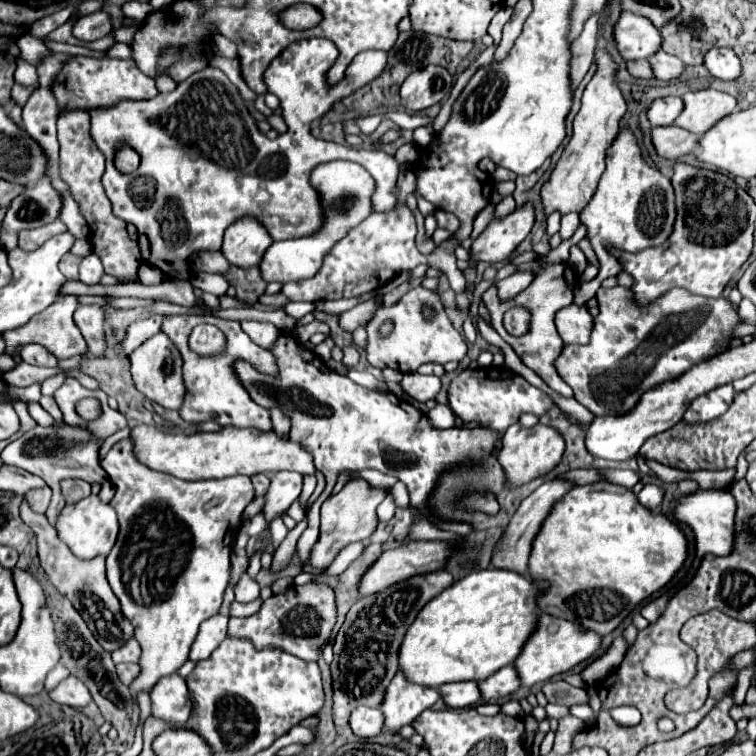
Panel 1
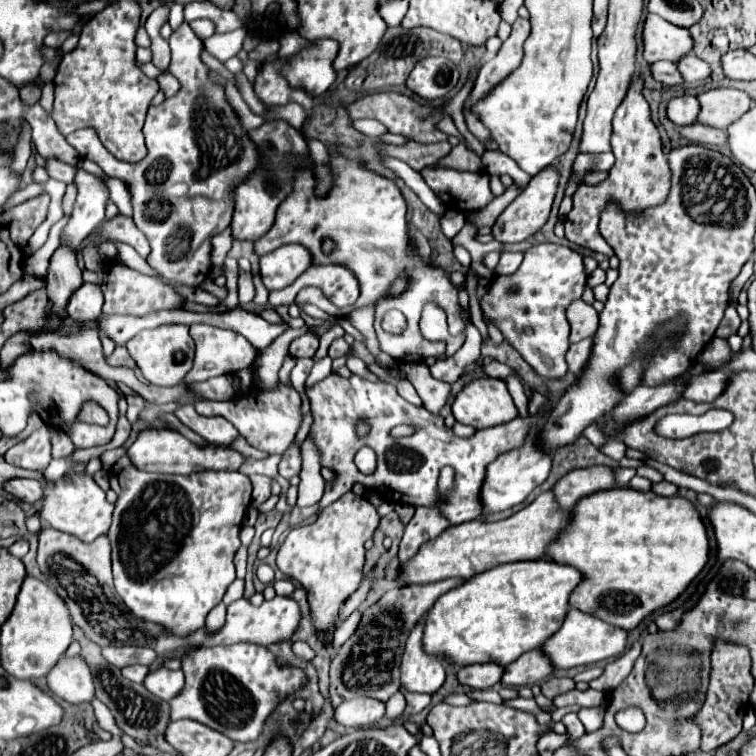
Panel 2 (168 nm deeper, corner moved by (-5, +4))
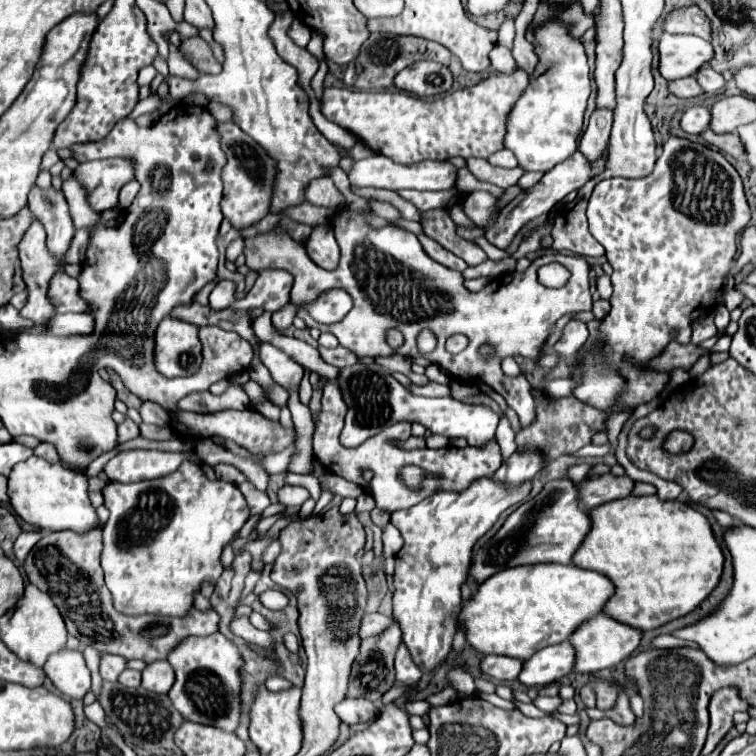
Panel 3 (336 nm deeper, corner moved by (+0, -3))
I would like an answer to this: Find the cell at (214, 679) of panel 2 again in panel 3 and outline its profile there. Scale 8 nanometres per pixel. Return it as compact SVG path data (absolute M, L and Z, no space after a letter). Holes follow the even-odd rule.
M221 632L209 638L187 638L169 654L169 664L175 670L175 684L169 690L173 708L189 722L207 724L225 732L235 732L241 716L241 666L239 648Z

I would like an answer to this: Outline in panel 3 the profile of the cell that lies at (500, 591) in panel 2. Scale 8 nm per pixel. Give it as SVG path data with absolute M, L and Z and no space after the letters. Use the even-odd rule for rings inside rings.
M573 564L517 566L487 578L479 590L461 604L457 630L463 630L467 644L481 654L529 660L537 650L565 642L581 622L601 612L603 602L611 594L613 584L607 576Z

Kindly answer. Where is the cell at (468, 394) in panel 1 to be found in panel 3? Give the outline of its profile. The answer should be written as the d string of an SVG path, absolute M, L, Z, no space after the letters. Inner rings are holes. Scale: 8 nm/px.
M375 362L343 368L337 382L349 406L345 426L341 430L341 444L347 448L363 444L367 438L375 434L377 426L387 426L401 420L421 422L433 434L441 434L447 438L465 438L469 446L483 446L485 442L495 438L499 416L491 408L465 404L453 398L417 398Z

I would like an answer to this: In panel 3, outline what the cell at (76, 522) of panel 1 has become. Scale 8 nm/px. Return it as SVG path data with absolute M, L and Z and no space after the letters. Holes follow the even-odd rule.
M29 458L13 468L9 474L9 498L13 510L29 524L47 530L47 532L61 532L73 530L77 534L87 534L101 526L99 516L89 500L87 492L87 476L71 472L61 464L49 464L43 458Z

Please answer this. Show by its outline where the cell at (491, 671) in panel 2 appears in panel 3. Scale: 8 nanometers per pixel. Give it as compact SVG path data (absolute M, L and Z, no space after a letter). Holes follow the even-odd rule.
M485 656L479 664L479 672L495 682L511 682L517 678L517 670L521 670L523 662L515 658L501 658L501 656Z

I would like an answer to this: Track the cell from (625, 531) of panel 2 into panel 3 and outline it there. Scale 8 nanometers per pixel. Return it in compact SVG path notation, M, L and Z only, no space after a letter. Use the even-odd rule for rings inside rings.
M627 496L609 504L591 508L591 530L573 556L573 564L607 576L613 586L613 598L603 606L603 614L641 632L655 630L669 620L689 614L717 586L723 570L723 552L713 538L707 518L689 504L677 500L659 500L657 496Z

